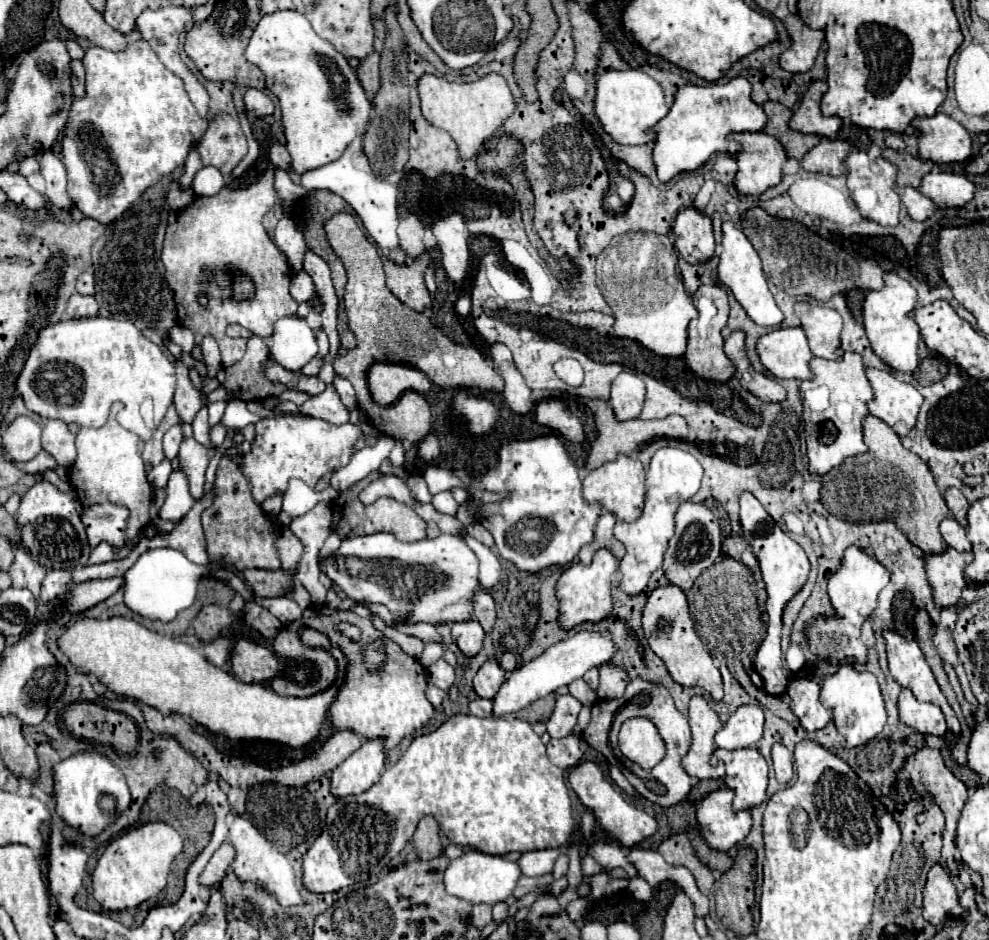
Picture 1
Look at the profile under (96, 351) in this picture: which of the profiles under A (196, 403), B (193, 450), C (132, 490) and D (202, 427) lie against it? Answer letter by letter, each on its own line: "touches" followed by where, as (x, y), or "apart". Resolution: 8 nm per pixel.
A: touches (175, 385)
B: apart
C: touches (101, 425)
D: apart

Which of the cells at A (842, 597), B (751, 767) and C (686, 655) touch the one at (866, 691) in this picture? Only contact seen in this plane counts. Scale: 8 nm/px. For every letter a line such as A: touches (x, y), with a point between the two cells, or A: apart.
A: touches (849, 660)
B: apart
C: apart

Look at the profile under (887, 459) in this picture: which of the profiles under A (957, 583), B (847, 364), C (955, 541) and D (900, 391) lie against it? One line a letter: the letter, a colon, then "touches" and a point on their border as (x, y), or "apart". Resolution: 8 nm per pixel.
A: touches (937, 553)
B: touches (855, 455)
C: touches (940, 532)
D: touches (886, 423)

